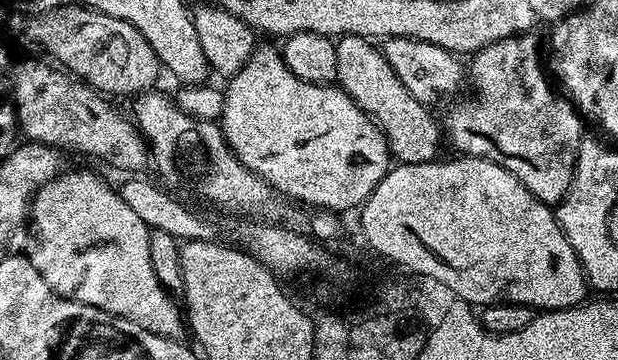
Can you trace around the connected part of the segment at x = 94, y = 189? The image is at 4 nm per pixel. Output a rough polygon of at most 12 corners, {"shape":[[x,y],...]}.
{"shape":[[87,169],[31,201],[57,295],[178,338],[152,230]]}

